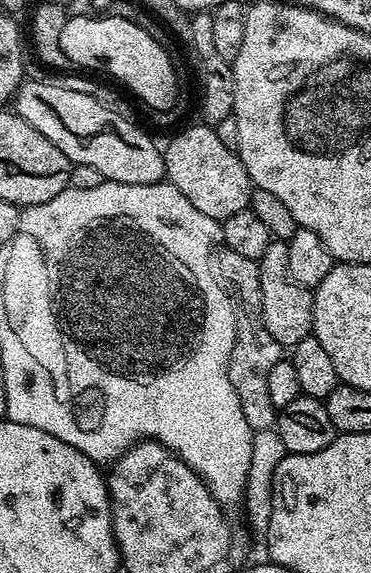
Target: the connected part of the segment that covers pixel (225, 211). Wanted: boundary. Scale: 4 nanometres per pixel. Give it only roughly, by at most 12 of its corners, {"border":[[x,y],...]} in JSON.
{"border":[[214,126],[162,148],[166,182],[205,217],[251,206],[238,151]]}

